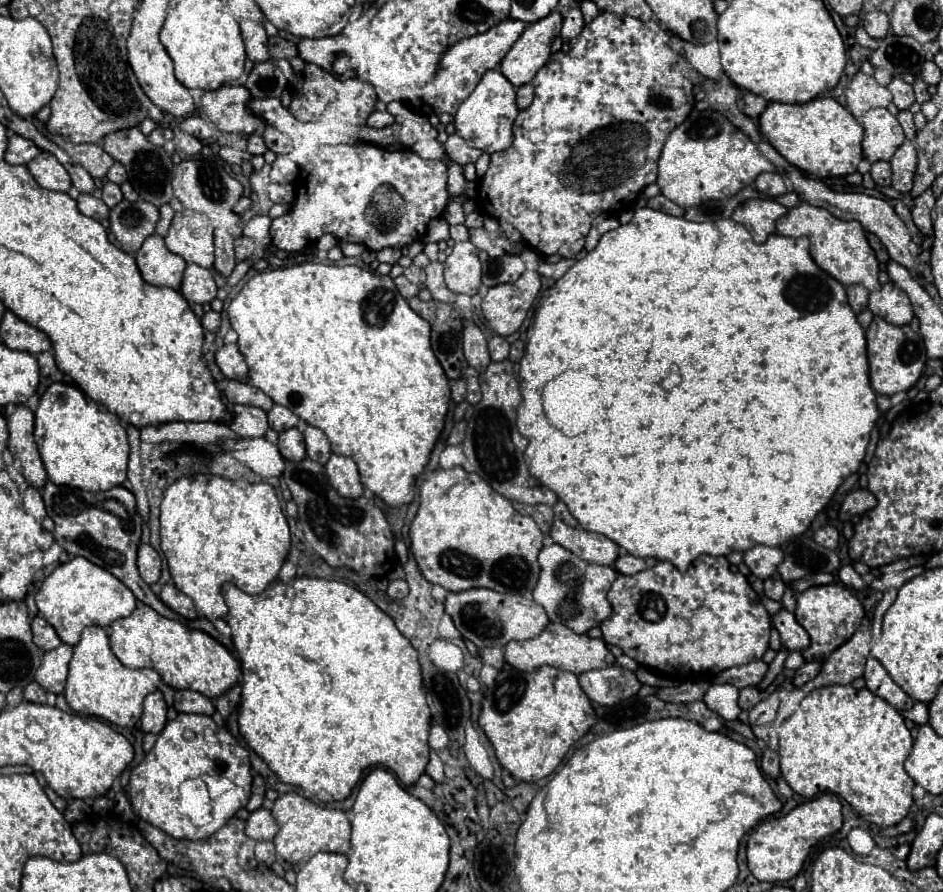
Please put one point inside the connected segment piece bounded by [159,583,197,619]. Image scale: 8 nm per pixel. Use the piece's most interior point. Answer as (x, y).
(170, 594)

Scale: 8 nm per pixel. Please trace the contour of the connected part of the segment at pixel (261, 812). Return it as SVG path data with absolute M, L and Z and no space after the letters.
M259 807L259 809L251 811L249 819L246 820L245 833L255 841L273 839L277 831L279 831L279 825L277 825L271 809Z

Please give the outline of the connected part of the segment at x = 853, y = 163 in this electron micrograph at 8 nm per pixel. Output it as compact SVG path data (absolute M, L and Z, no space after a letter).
M815 97L805 103L781 103L781 101L771 101L769 107L763 111L759 117L759 125L763 135L769 137L769 143L797 169L807 171L815 177L839 177L839 175L849 175L857 171L857 165L861 163L863 155L863 135L865 129L863 125L835 99L831 97Z

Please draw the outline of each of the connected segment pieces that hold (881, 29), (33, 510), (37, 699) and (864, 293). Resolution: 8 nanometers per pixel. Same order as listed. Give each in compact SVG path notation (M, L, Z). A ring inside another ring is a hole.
M869 11L863 17L863 27L869 33L869 37L873 39L883 39L889 33L891 27L891 19L887 13L883 11Z
M27 485L23 505L25 505L25 509L27 509L35 519L41 521L41 519L45 517L45 505L43 505L41 489L39 489L39 487L35 487L35 485Z
M31 681L31 683L25 687L25 699L27 699L27 701L33 701L33 703L45 703L47 691L45 691L37 681Z
M853 283L853 285L847 285L847 295L849 295L849 305L855 313L863 311L867 307L867 297L869 297L869 289L859 285L859 283Z

